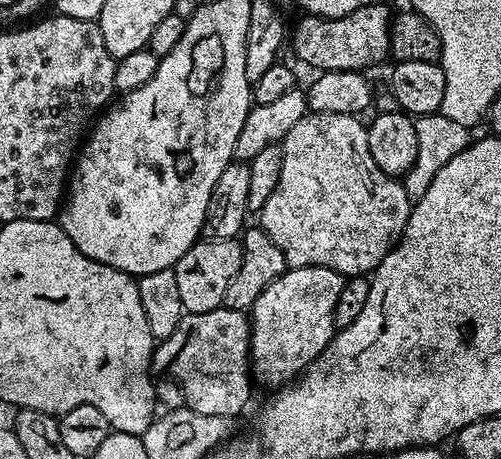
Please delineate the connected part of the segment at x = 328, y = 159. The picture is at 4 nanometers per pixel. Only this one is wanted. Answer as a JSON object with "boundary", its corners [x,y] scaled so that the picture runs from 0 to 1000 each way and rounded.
{"boundary":[[[611,244],[573,288],[565,322],[565,375],[557,401],[517,462],[521,499],[557,532],[571,582],[649,580],[683,601],[737,601],[780,549],[812,497],[820,442],[806,394],[766,379],[741,349],[733,322],[733,275],[719,255],[703,248],[629,248]]]}

